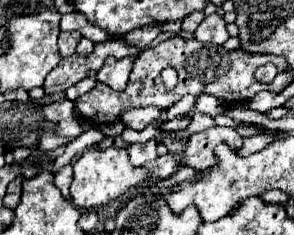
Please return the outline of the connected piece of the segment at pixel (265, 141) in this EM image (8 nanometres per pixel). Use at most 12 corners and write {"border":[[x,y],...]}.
{"border":[[257,133],[243,141],[239,151],[241,157],[261,151],[271,141],[275,135]]}

